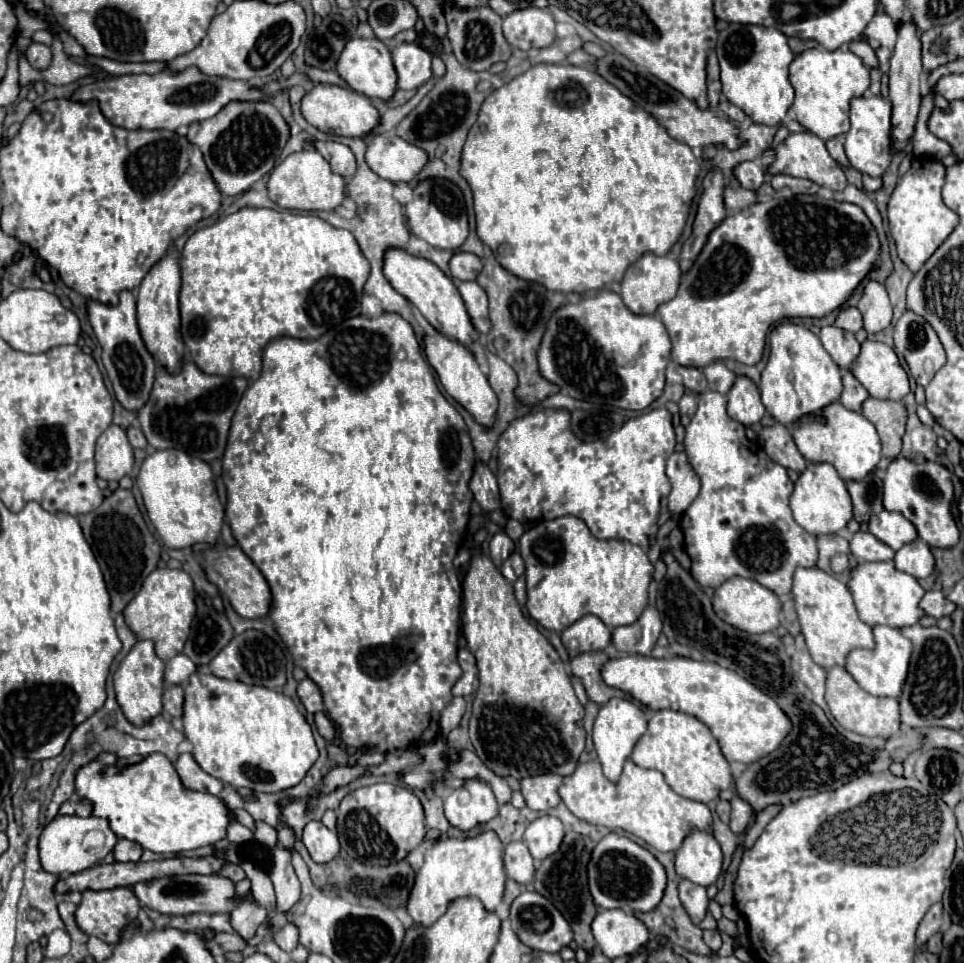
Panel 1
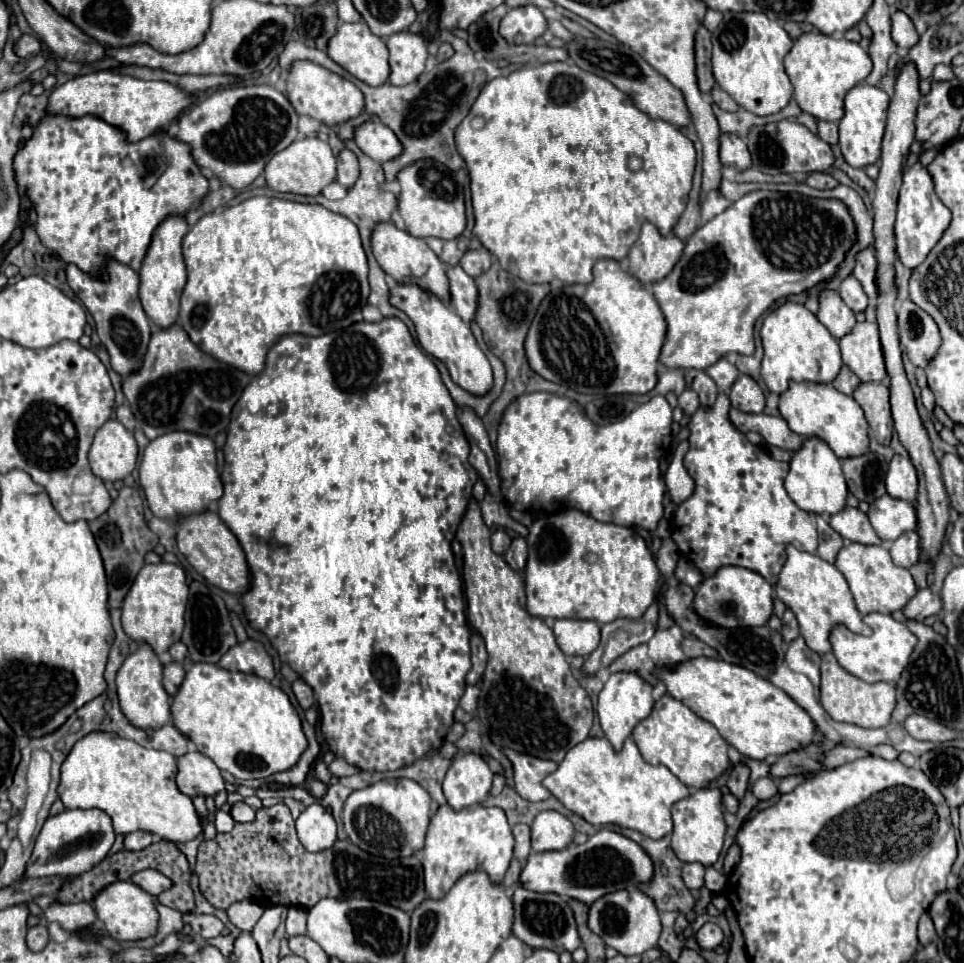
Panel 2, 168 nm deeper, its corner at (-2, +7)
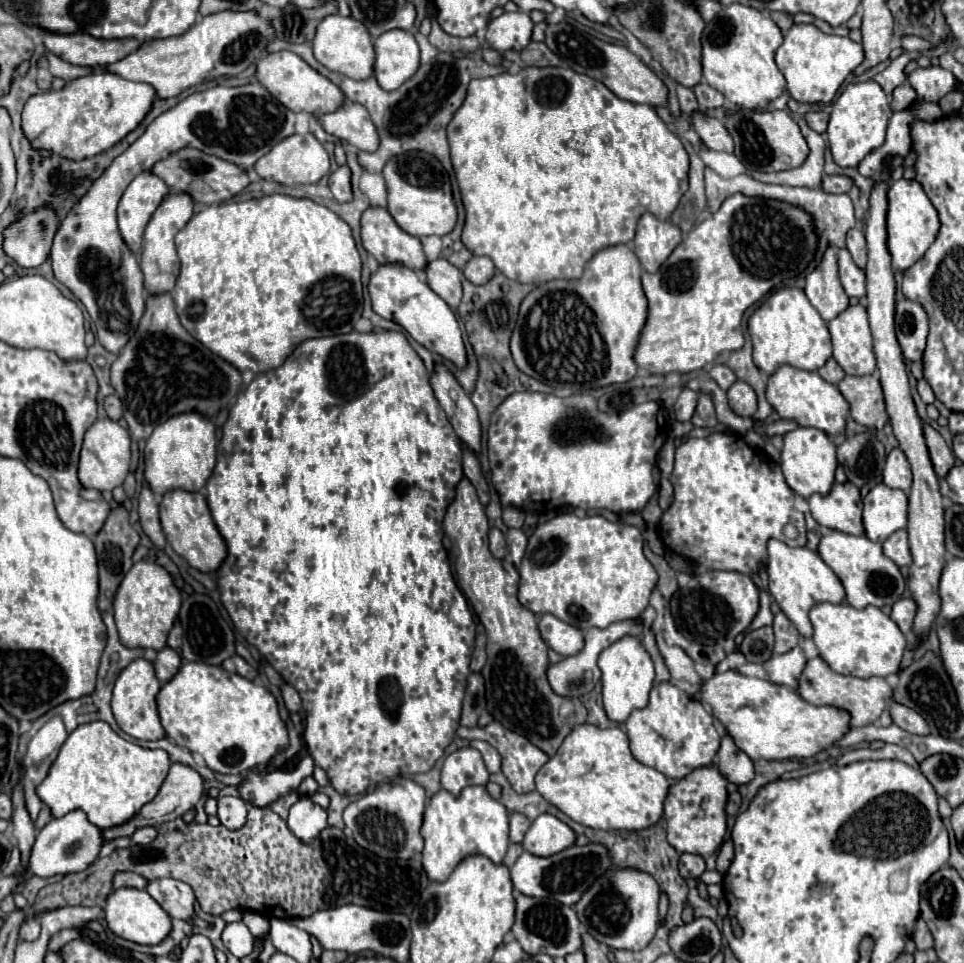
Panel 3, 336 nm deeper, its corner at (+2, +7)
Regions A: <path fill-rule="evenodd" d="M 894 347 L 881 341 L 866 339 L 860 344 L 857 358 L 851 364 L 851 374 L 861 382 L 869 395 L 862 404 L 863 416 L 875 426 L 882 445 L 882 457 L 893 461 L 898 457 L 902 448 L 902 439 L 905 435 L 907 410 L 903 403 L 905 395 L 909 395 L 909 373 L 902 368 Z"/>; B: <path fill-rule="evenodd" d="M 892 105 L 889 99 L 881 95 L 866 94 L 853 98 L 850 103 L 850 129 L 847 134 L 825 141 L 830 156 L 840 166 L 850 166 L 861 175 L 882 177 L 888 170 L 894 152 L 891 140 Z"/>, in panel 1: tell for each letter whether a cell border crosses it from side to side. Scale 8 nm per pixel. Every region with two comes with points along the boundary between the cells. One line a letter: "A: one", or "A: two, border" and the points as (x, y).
A: two, border (870, 396), (886, 398), (901, 401)
B: two, border (844, 135), (843, 149), (850, 165)

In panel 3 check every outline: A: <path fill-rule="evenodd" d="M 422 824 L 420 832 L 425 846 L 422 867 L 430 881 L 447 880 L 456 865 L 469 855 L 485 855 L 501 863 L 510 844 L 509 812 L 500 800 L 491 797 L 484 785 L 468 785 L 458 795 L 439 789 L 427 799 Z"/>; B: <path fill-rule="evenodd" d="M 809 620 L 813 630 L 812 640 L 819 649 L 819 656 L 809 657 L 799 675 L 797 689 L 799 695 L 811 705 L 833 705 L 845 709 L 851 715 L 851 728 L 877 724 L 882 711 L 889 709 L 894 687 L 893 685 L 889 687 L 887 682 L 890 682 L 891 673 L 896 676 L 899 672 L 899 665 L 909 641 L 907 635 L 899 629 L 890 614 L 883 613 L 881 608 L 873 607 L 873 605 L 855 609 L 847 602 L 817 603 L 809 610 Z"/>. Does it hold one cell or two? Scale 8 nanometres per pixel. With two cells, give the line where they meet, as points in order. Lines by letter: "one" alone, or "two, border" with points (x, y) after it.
A: one
B: two, border (819, 655), (836, 672), (861, 677), (884, 676), (888, 679)

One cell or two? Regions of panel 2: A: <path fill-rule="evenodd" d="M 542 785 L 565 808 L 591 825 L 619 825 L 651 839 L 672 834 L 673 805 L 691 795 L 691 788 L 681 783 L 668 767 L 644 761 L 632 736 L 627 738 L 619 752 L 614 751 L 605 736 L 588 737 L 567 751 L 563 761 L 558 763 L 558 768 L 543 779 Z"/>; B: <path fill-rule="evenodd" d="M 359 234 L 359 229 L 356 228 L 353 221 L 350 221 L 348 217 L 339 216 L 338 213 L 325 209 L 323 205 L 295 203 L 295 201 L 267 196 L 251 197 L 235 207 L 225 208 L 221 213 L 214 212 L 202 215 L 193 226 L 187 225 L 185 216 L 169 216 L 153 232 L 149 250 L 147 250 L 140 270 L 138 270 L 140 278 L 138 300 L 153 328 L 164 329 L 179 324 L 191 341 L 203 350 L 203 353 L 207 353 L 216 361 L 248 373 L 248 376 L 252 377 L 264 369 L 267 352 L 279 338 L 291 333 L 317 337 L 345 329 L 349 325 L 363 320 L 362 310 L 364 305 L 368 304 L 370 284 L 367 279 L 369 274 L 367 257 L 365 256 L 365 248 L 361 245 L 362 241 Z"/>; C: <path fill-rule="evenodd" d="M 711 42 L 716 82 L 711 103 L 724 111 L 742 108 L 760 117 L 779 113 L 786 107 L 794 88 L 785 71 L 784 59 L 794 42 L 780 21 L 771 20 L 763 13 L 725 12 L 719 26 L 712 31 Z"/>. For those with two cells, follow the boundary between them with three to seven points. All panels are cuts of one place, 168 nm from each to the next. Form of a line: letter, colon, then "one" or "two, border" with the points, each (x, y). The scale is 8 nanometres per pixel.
A: one
B: two, border (190, 226), (181, 241), (186, 279), (179, 298), (177, 323)
C: two, border (716, 86), (722, 88), (740, 107)

